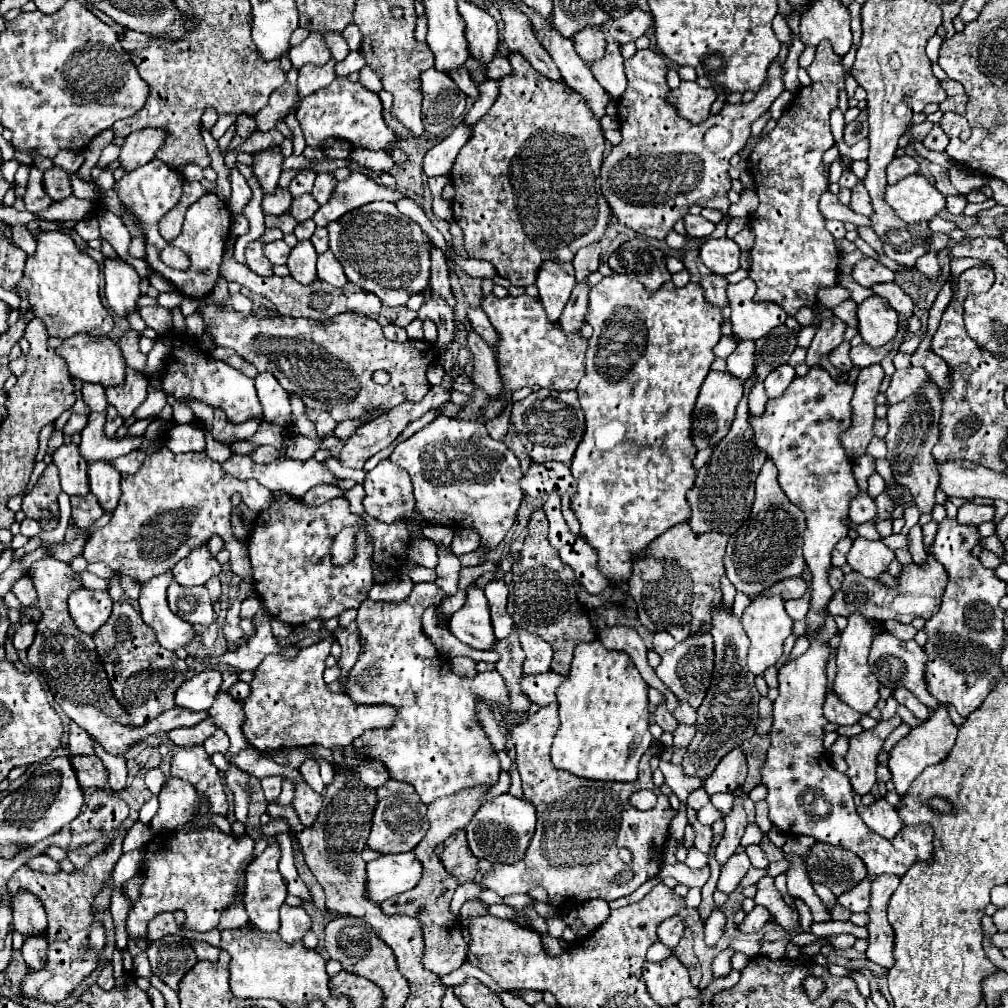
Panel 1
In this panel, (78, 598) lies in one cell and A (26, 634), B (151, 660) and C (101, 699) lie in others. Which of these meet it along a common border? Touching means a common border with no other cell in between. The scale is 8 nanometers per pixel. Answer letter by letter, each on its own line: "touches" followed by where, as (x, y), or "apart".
A: apart
B: touches (105, 622)
C: touches (70, 615)

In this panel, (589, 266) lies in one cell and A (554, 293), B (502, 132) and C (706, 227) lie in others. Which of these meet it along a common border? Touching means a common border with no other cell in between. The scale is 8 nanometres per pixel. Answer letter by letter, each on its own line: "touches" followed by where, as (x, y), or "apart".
A: touches (574, 272)
B: touches (582, 247)
C: apart

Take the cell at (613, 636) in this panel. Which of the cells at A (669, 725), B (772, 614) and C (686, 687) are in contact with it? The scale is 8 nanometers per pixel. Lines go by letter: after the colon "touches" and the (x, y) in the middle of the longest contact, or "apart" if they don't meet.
A: touches (667, 706)
B: apart
C: touches (665, 684)

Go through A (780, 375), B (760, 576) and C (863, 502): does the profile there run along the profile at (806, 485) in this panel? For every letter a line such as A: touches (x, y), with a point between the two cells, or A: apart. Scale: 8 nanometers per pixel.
A: touches (785, 390)
B: touches (791, 503)
C: touches (849, 504)

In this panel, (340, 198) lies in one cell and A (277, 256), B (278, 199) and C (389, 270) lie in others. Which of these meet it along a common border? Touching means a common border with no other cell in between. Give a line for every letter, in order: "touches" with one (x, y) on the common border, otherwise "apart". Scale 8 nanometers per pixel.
A: apart
B: apart
C: touches (359, 207)

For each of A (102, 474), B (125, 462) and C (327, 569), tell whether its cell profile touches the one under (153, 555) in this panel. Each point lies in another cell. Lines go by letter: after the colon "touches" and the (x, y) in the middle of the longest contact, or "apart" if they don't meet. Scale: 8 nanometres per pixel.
A: touches (120, 494)
B: touches (137, 468)
C: touches (251, 567)

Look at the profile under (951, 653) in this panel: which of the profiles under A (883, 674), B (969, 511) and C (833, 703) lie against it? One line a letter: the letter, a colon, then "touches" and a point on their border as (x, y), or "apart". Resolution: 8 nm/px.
A: touches (926, 681)
B: touches (964, 523)
C: apart

